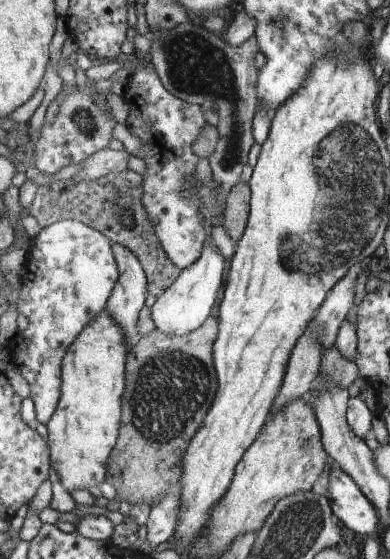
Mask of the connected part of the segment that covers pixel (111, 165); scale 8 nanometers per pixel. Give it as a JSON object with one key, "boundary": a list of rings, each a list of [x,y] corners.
{"boundary":[[[125,148],[123,150],[103,149],[81,164],[79,172],[71,180],[75,182],[97,180],[111,172],[121,173],[127,170],[129,168],[127,164],[129,164],[129,152]]]}

